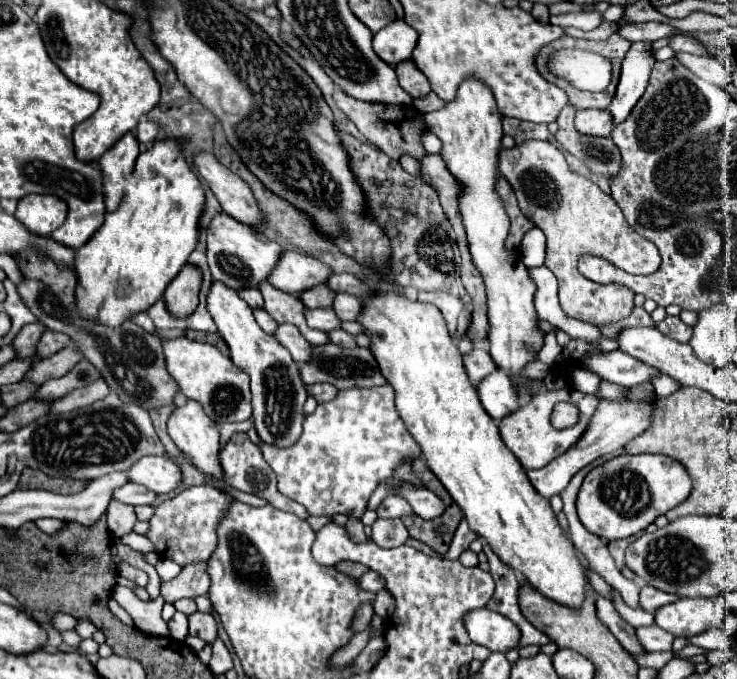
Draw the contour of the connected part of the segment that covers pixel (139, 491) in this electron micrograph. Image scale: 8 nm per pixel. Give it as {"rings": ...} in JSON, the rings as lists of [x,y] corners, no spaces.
{"rings":[[[126,483],[124,487],[114,491],[114,499],[122,503],[130,503],[130,505],[152,505],[158,499],[158,495],[152,493],[150,489],[144,489],[142,485]]]}

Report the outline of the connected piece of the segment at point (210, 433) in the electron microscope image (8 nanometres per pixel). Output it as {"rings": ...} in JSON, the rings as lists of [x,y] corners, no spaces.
{"rings":[[[186,401],[182,407],[176,407],[172,415],[168,417],[168,435],[176,443],[176,447],[204,473],[212,473],[214,477],[220,475],[220,461],[218,461],[218,451],[220,451],[220,433],[218,425],[204,413],[204,407],[198,401]]]}

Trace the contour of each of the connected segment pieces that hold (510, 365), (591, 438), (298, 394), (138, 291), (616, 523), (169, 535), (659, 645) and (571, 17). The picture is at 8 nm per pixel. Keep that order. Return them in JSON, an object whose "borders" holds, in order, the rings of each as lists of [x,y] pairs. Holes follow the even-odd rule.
{"borders":[[[[468,77],[468,81],[460,83],[460,89],[452,101],[448,101],[442,109],[434,113],[426,113],[426,123],[428,129],[442,139],[442,157],[446,161],[446,167],[450,173],[464,185],[464,193],[460,195],[460,213],[464,219],[468,243],[470,243],[470,253],[474,259],[474,265],[484,277],[486,283],[486,293],[488,293],[488,319],[490,319],[490,355],[496,363],[498,369],[508,371],[508,375],[514,379],[514,383],[524,391],[526,379],[520,377],[520,369],[534,359],[534,351],[540,351],[544,345],[544,333],[538,329],[538,315],[534,309],[534,283],[528,277],[528,269],[522,261],[514,261],[504,253],[504,241],[508,237],[508,215],[500,203],[500,197],[494,191],[494,181],[498,175],[498,147],[502,139],[502,117],[500,111],[496,109],[496,99],[492,97],[492,89],[484,85],[484,81],[476,81]]],[[[654,397],[650,401],[640,401],[640,403],[634,403],[630,399],[626,399],[626,401],[624,399],[602,401],[586,427],[586,433],[582,433],[580,441],[576,445],[572,445],[572,449],[568,449],[568,453],[562,453],[560,457],[552,459],[542,469],[534,469],[534,471],[526,473],[530,483],[534,485],[534,489],[538,493],[542,493],[542,497],[546,497],[546,499],[562,493],[562,489],[568,485],[568,481],[572,479],[574,473],[578,473],[582,467],[586,467],[594,459],[608,455],[608,453],[614,453],[616,449],[624,447],[630,439],[634,439],[638,433],[642,433],[650,425],[650,411],[652,411],[656,399],[658,397]]],[[[214,281],[208,293],[208,311],[218,327],[218,333],[230,347],[234,365],[250,375],[254,427],[260,439],[280,449],[290,447],[300,439],[302,423],[306,419],[304,403],[308,397],[308,389],[300,377],[298,363],[292,359],[284,345],[280,345],[272,335],[260,329],[250,305],[246,305],[234,289]]],[[[130,131],[122,135],[98,162],[104,173],[104,195],[106,195],[106,223],[92,235],[92,239],[76,251],[74,269],[78,273],[80,291],[80,313],[92,321],[100,321],[108,327],[122,325],[132,313],[146,311],[154,301],[158,301],[166,285],[180,273],[186,265],[190,253],[196,247],[200,235],[200,213],[204,213],[206,193],[196,173],[190,169],[182,155],[182,141],[160,141],[156,139],[152,147],[138,157],[138,139]],[[130,175],[124,189],[124,179]]],[[[620,455],[592,469],[578,493],[580,523],[594,535],[612,541],[644,531],[658,515],[680,505],[690,495],[692,483],[686,469],[666,455]],[[618,497],[618,511],[614,511]]],[[[210,483],[190,487],[178,493],[174,499],[164,501],[156,507],[154,517],[150,519],[150,531],[146,537],[156,545],[156,553],[160,557],[168,557],[182,567],[194,561],[206,561],[218,545],[216,525],[226,515],[232,501],[234,501],[232,495],[228,495],[226,491]]],[[[658,625],[640,627],[640,629],[636,629],[636,635],[638,635],[640,645],[646,651],[672,651],[674,635],[664,631],[664,629],[660,629]]],[[[598,11],[560,13],[560,15],[550,15],[550,23],[558,27],[578,27],[582,31],[592,31],[602,23],[602,13]]]]}

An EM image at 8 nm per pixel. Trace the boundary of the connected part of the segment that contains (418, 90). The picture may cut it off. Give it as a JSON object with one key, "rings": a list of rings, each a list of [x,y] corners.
{"rings":[[[402,61],[400,65],[396,65],[396,75],[400,81],[400,87],[410,93],[412,97],[424,97],[428,95],[430,89],[430,81],[420,73],[420,69],[416,69],[414,61]]]}

